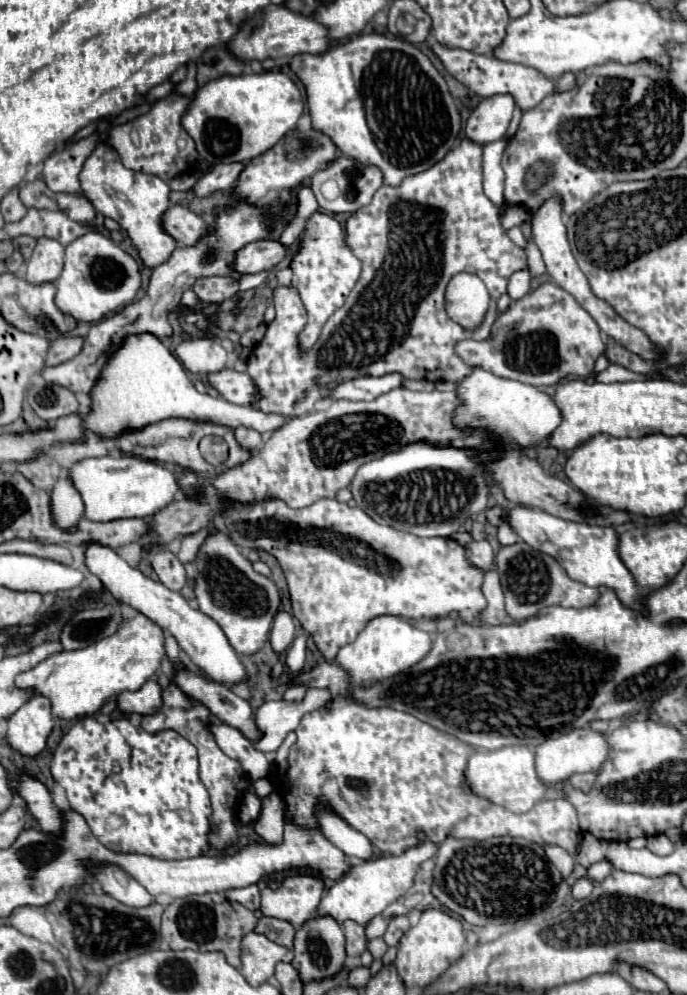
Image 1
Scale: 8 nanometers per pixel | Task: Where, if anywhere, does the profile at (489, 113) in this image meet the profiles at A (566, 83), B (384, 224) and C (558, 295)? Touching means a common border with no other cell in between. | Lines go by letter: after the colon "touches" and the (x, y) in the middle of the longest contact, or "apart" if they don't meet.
A: apart
B: touches (472, 140)
C: apart

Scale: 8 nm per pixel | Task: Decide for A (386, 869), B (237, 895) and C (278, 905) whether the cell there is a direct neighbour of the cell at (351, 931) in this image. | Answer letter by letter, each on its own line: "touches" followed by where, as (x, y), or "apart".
A: touches (353, 920)
B: apart
C: apart

